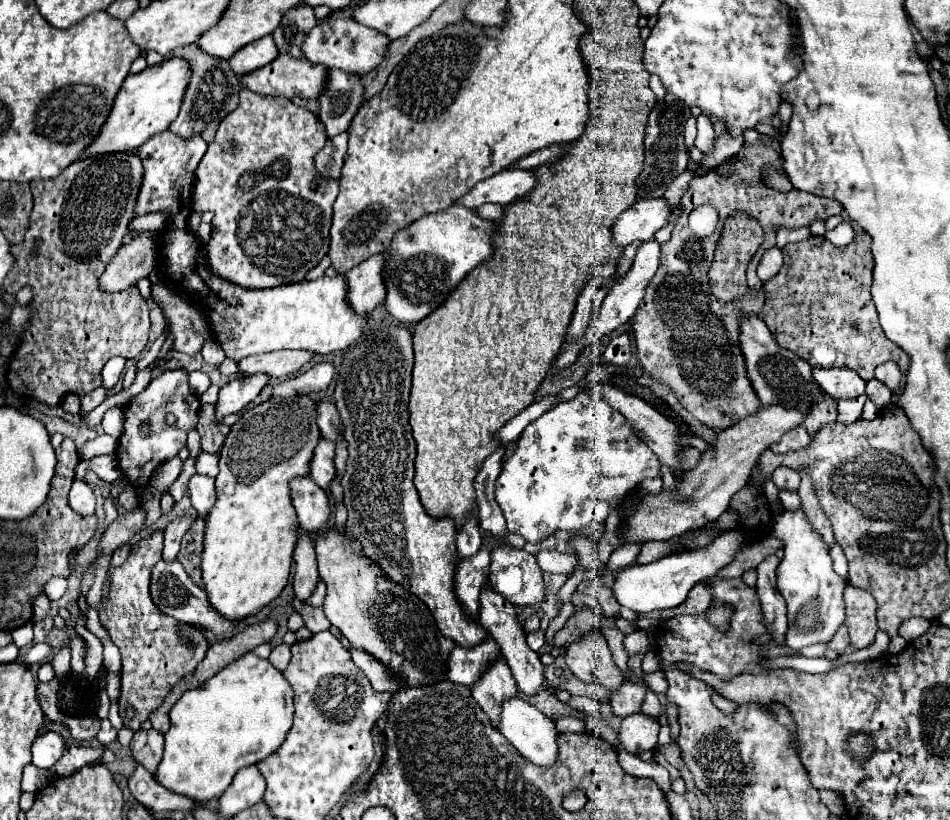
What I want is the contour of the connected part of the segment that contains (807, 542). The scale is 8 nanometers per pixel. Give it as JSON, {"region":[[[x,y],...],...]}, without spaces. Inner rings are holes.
{"region":[[[800,470],[800,476],[802,476],[802,484],[798,488],[798,494],[800,494],[800,500],[802,500],[802,508],[798,510],[788,510],[788,512],[782,512],[780,516],[774,516],[772,520],[772,526],[770,526],[770,536],[766,536],[764,540],[756,542],[754,546],[746,546],[744,550],[740,550],[740,554],[736,556],[734,564],[728,564],[728,568],[720,570],[720,574],[716,574],[716,578],[736,578],[736,576],[742,576],[746,570],[752,570],[756,568],[768,554],[774,554],[778,548],[782,548],[782,542],[784,542],[784,558],[776,570],[776,576],[778,576],[778,590],[780,594],[784,596],[786,604],[788,604],[788,632],[786,632],[786,646],[792,648],[792,650],[802,650],[804,646],[810,646],[810,644],[816,644],[816,642],[828,642],[832,640],[832,636],[836,634],[836,630],[842,626],[844,622],[844,586],[846,586],[846,580],[842,580],[834,568],[832,568],[832,556],[830,556],[830,548],[834,544],[834,532],[832,532],[832,524],[828,520],[828,516],[824,516],[824,510],[820,508],[820,500],[816,496],[816,486],[814,486],[814,480],[810,478],[810,472],[808,470]],[[820,596],[820,602],[818,602],[818,618],[814,624],[810,624],[810,620],[802,618],[802,608],[806,604],[810,604],[812,600],[816,600]]]}

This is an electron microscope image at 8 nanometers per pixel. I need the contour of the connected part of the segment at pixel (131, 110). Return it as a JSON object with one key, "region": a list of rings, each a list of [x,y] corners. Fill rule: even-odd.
{"region":[[[172,56],[156,66],[148,66],[140,74],[130,74],[116,96],[116,104],[112,106],[112,116],[108,116],[108,124],[104,124],[104,132],[100,132],[100,136],[94,140],[86,156],[96,156],[104,152],[132,152],[154,134],[164,132],[180,112],[190,78],[192,66],[180,56]]]}

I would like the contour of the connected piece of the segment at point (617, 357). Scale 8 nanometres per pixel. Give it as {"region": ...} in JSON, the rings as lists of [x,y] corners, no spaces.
{"region":[[[628,332],[612,338],[610,344],[604,350],[606,362],[618,364],[618,366],[628,364],[630,362],[630,356],[632,356],[632,342],[630,342],[630,334]]]}

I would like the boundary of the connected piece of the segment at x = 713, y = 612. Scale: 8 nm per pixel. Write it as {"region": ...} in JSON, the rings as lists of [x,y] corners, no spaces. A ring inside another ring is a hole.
{"region":[[[712,604],[708,618],[712,620],[712,624],[716,624],[716,628],[726,630],[728,628],[728,620],[730,620],[730,608],[720,606],[720,604]]]}

